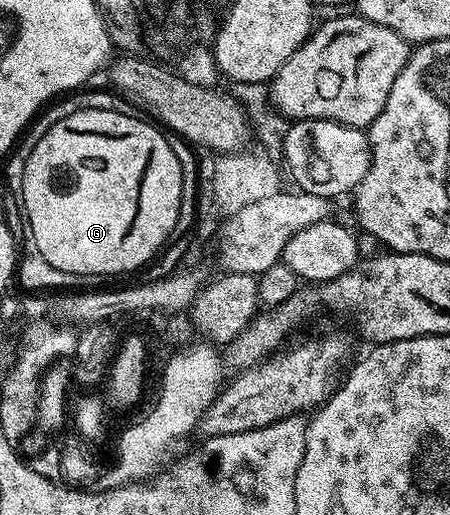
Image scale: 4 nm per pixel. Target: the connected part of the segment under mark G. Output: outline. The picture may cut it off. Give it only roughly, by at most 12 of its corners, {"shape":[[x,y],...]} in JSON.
{"shape":[[142,117],[56,121],[20,202],[44,261],[113,277],[167,246],[180,162]]}

